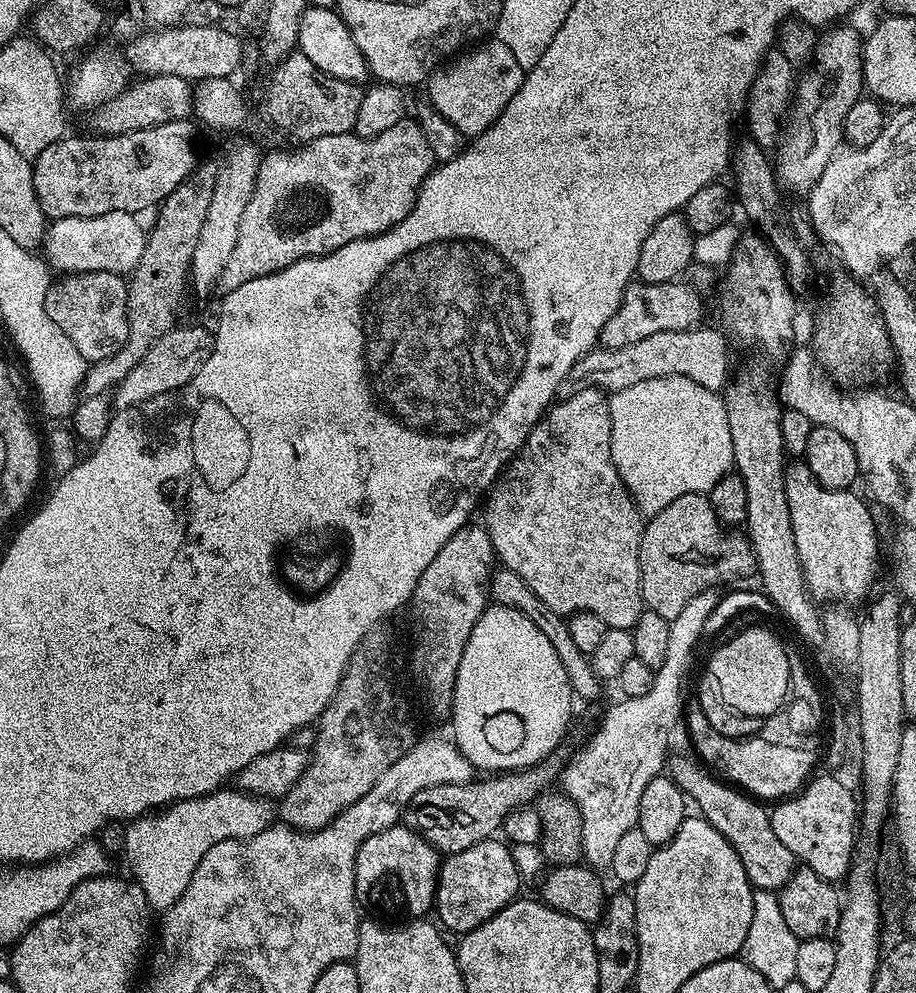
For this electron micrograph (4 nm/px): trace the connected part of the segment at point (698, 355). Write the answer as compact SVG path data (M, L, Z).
M704 327L662 330L658 334L650 334L650 338L642 338L642 342L634 342L634 346L613 349L597 346L572 367L571 383L586 388L598 388L605 394L611 394L626 390L626 386L646 382L650 378L681 376L690 378L690 382L706 386L711 392L720 392L733 375L732 352L728 349L730 340L719 327Z

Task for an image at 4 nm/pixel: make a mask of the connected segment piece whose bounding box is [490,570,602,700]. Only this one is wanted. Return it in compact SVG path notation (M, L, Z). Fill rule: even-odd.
M507 570L497 571L493 575L490 592L495 603L505 604L517 608L519 612L524 612L526 618L530 618L530 622L534 622L534 626L538 626L538 630L542 630L546 638L550 638L550 646L554 646L558 658L562 658L562 666L566 666L566 678L570 682L573 693L579 699L581 696L584 700L592 700L599 694L602 681L593 670L591 659L582 650L578 650L574 638L570 638L568 621L558 614L558 610L550 610L550 606L546 606L546 602L542 602L542 598L538 598L538 594L534 594L534 590L530 590L530 586L526 586L526 582L518 578L518 574Z

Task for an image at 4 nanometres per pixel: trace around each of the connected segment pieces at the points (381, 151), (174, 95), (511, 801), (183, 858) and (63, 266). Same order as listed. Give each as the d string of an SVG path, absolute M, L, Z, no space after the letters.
M405 118L377 137L360 137L355 131L330 134L296 146L293 152L272 152L263 157L252 200L242 214L238 242L222 277L225 289L242 286L254 278L282 271L299 260L328 256L334 250L367 236L380 236L402 222L416 204L424 180L437 163L430 154L426 134L417 121Z
M144 76L140 81L133 83L125 88L122 94L118 94L113 100L107 100L91 113L92 116L92 132L101 136L121 136L127 132L137 132L138 130L146 130L150 126L158 126L166 122L174 122L175 120L186 120L193 115L192 110L192 94L193 85L187 80L178 78L177 76Z
M553 754L543 764L533 764L523 770L507 774L492 774L487 778L474 778L465 784L430 786L414 798L404 809L403 823L413 828L423 840L430 842L441 854L461 852L483 840L491 840L503 829L506 814L516 808L529 807L548 784L557 779L562 771L562 760Z
M239 790L227 791L211 792L209 796L199 796L190 800L178 800L155 814L131 821L125 827L125 850L122 856L124 860L128 859L128 864L132 867L131 879L135 880L138 886L142 886L149 908L167 910L174 902L178 902L178 898L182 898L186 886L190 886L190 878L194 878L194 870L198 870L198 862L202 862L210 846L218 846L218 842L227 840L248 840L254 834L272 827L274 804L271 799L250 796Z
M111 212L94 218L62 218L47 225L43 259L60 274L115 272L131 274L143 256L146 228L131 212Z

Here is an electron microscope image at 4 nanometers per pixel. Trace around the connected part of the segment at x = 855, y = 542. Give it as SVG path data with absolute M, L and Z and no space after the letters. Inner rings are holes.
M792 462L792 463L789 463L787 465L787 467L785 467L785 470L784 470L784 485L786 486L786 502L790 506L790 522L794 526L794 543L796 543L796 545L798 546L798 558L802 562L802 570L804 571L804 581L808 584L808 592L809 592L809 594L812 595L813 601L821 602L820 600L832 600L832 601L828 601L828 602L834 602L834 601L837 601L837 600L834 600L834 599L840 598L841 600L839 600L839 601L841 603L844 603L844 604L847 604L847 605L850 605L850 606L856 606L856 605L852 605L852 604L858 603L859 600L864 600L865 599L864 601L867 601L869 599L868 591L871 590L872 583L874 583L875 580L876 580L876 571L878 571L879 568L880 568L879 562L876 561L876 559L878 559L879 556L880 556L880 544L879 544L878 541L876 541L876 524L875 524L874 521L872 521L872 512L871 512L871 510L868 509L867 506L864 505L863 502L860 501L859 498L855 496L855 494L854 494L855 491L845 490L843 492L835 492L834 490L830 490L829 488L824 488L814 478L814 474L810 471L810 469L808 468L808 465L803 463L803 462Z

